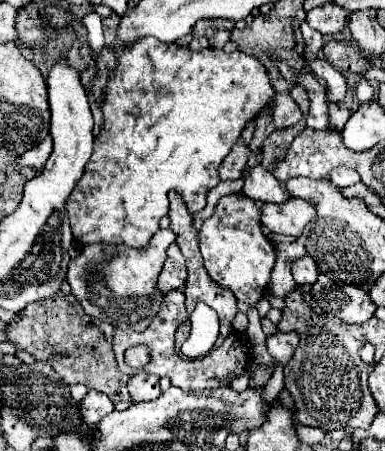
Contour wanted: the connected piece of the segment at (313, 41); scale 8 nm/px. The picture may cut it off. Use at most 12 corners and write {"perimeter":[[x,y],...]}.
{"perimeter":[[302,24],[304,54],[308,60],[316,60],[324,40],[318,30]]}

